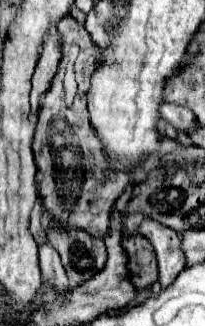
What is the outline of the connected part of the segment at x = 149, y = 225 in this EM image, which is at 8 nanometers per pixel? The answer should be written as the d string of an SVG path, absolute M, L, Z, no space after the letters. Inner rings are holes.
M143 218L139 234L145 236L157 252L161 288L169 286L175 280L175 276L185 268L181 252L182 234L163 226L161 222L153 222L153 218Z

